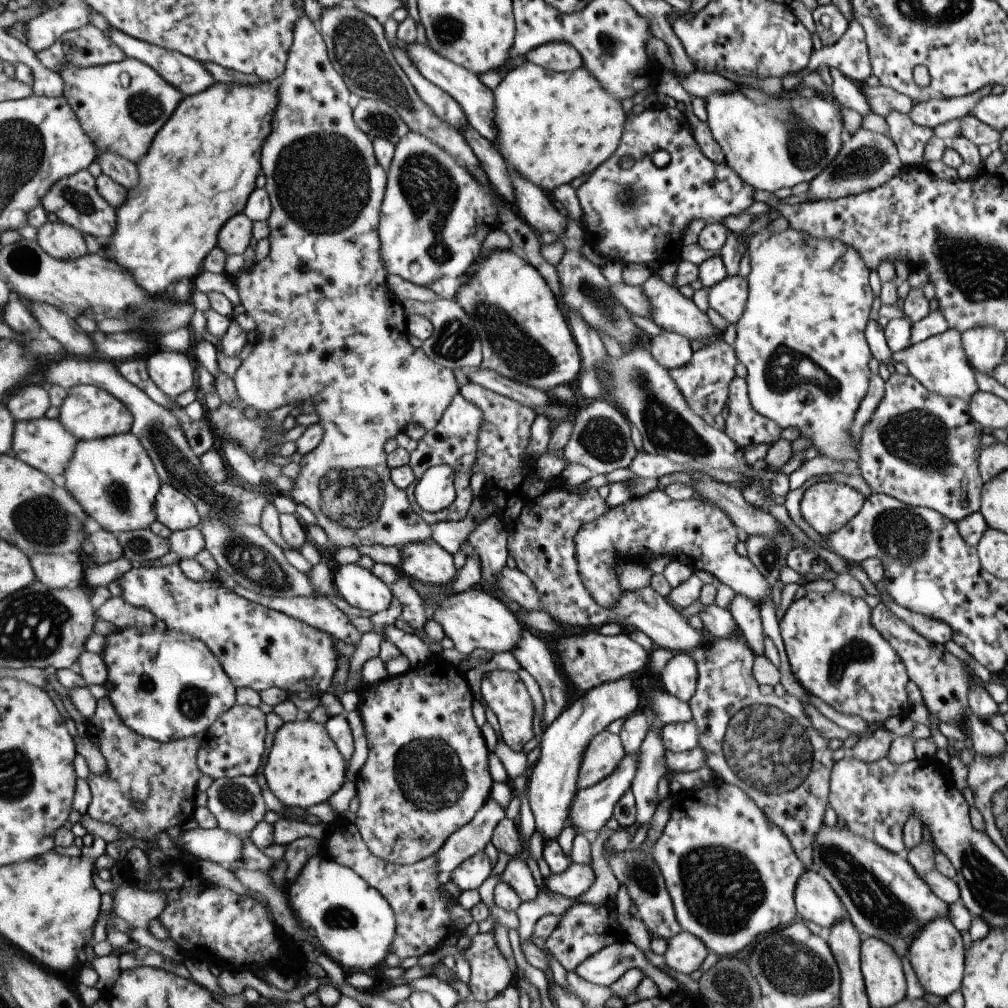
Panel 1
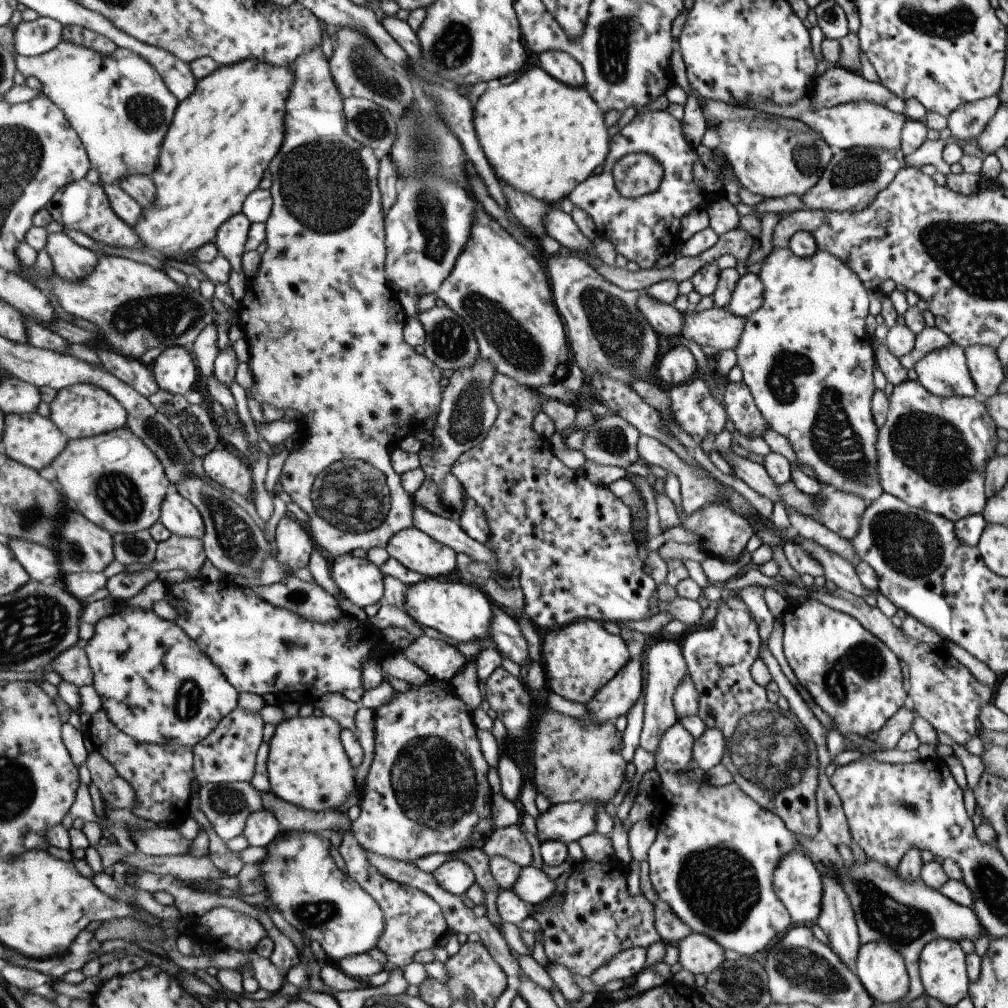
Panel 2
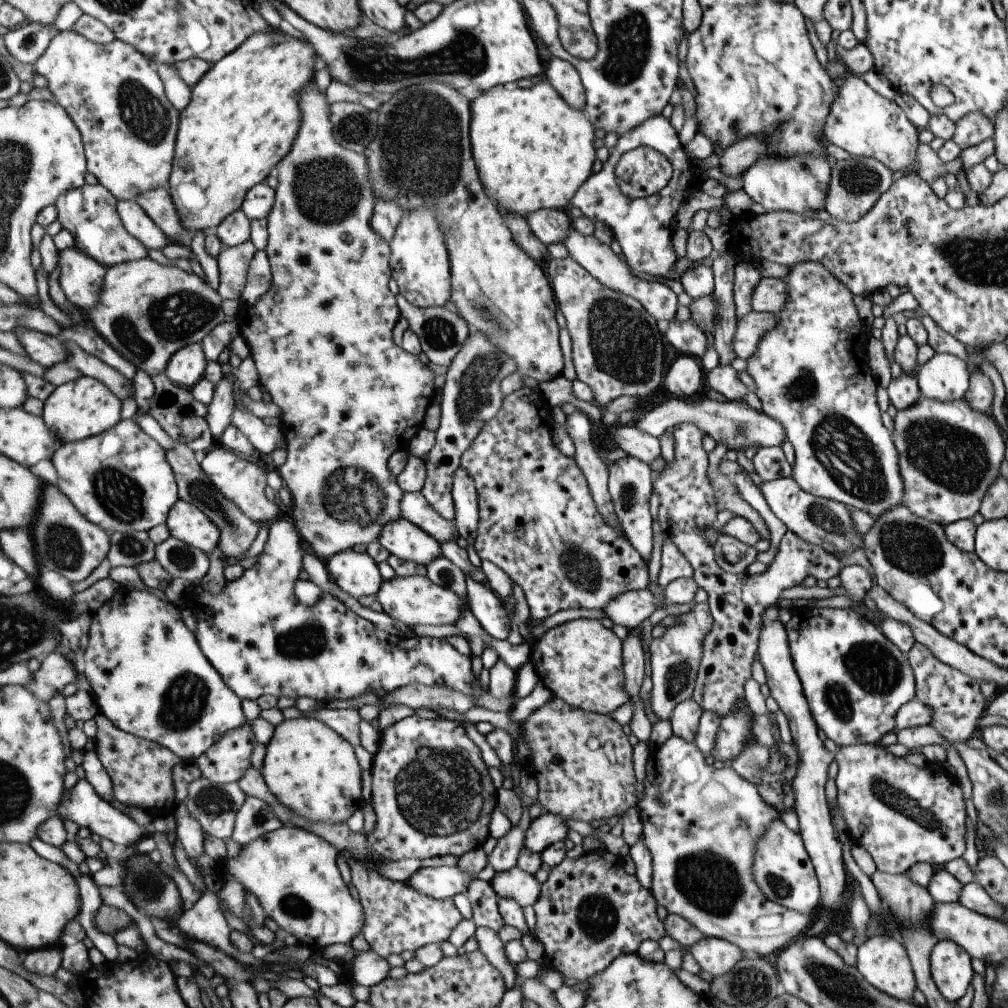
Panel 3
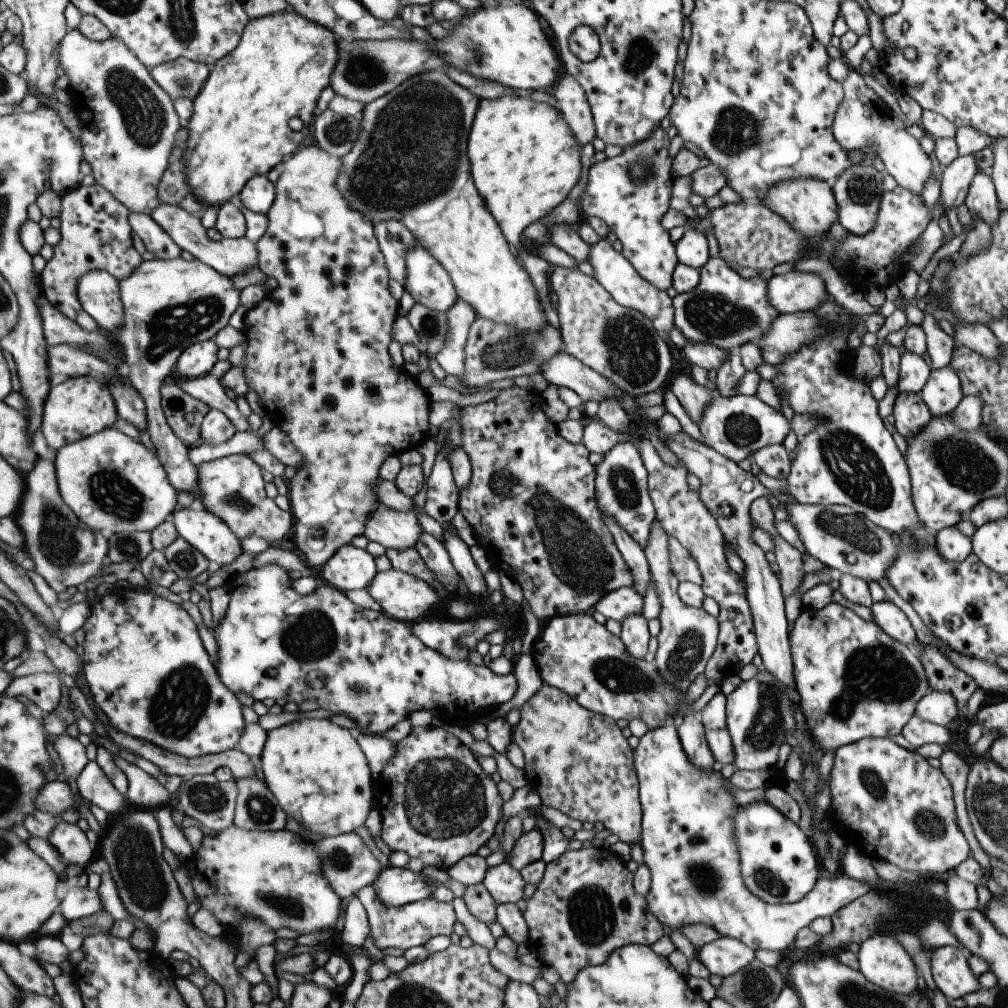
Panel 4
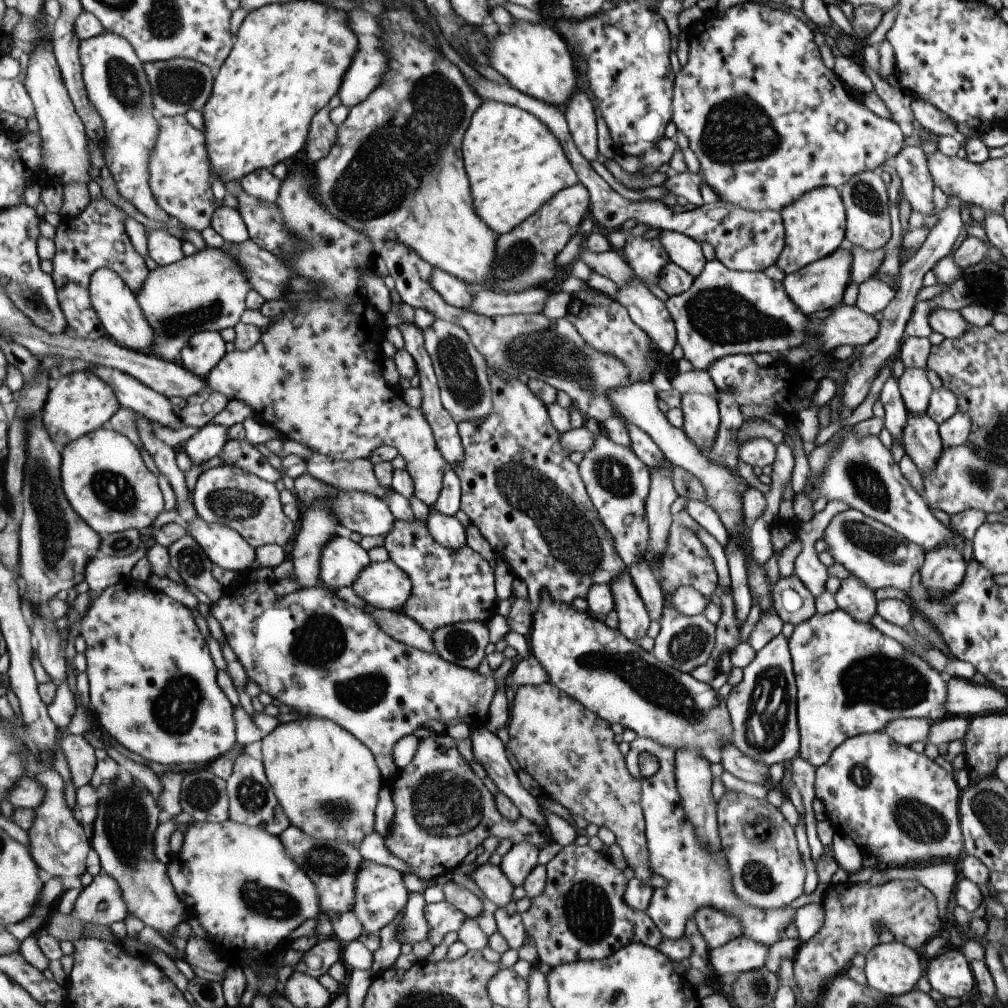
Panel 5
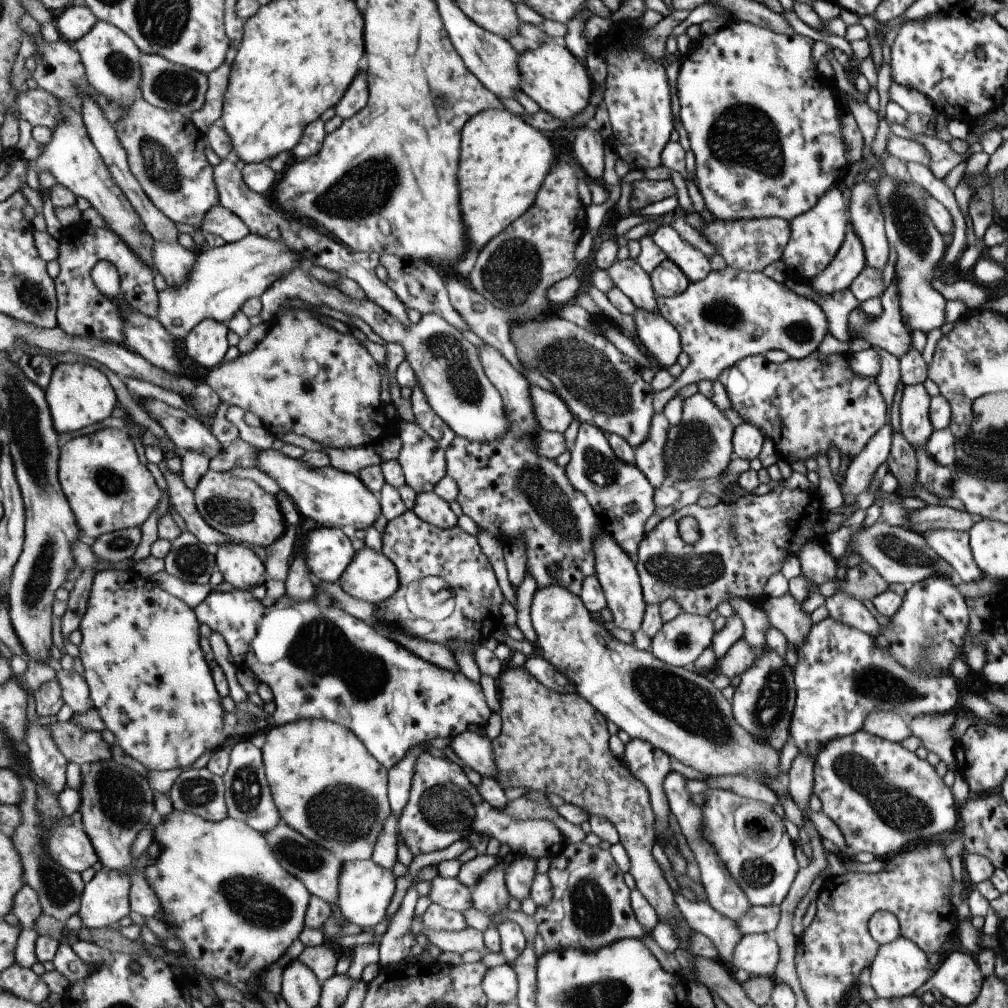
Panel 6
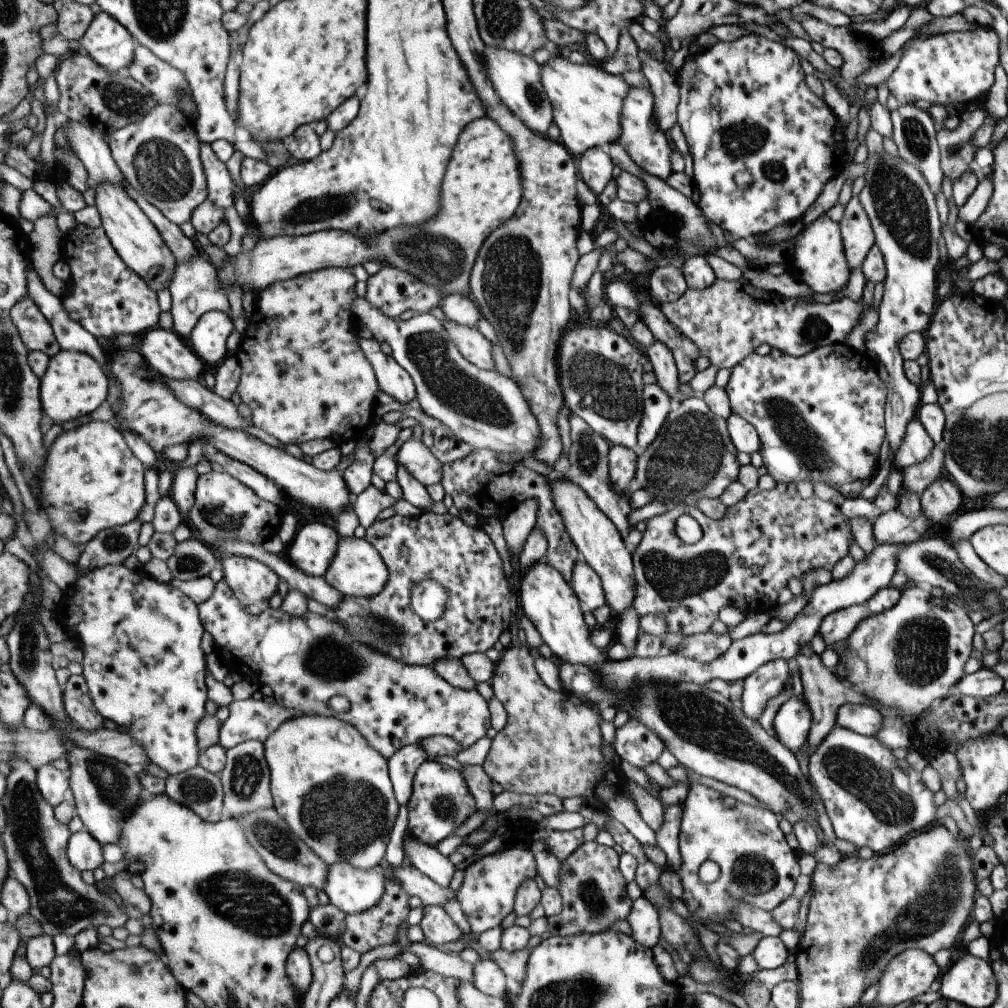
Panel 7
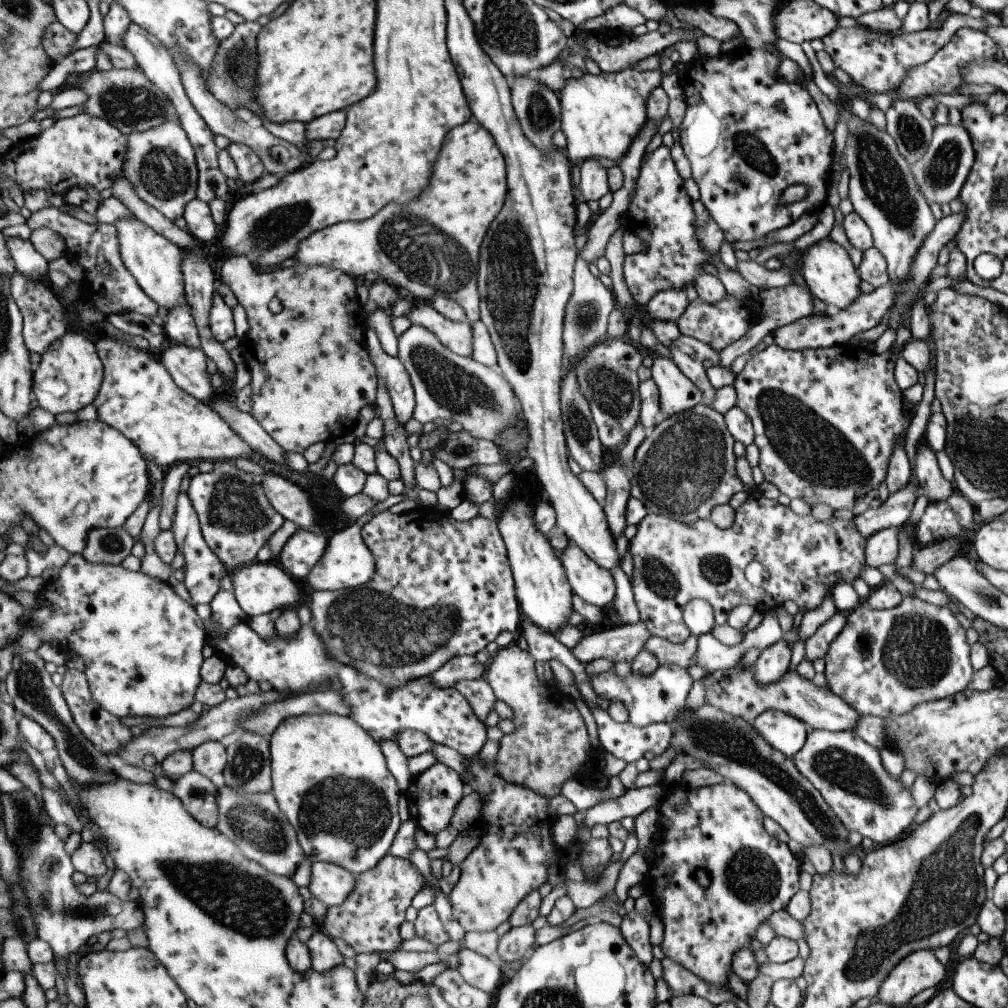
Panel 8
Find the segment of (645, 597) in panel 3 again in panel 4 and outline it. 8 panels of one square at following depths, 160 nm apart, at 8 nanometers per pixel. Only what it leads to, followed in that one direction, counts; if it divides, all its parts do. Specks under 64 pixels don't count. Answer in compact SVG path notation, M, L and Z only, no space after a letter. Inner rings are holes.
M619 587L614 591L607 592L597 603L593 610L603 614L606 619L616 620L618 623L630 614L641 612L643 597L631 587Z

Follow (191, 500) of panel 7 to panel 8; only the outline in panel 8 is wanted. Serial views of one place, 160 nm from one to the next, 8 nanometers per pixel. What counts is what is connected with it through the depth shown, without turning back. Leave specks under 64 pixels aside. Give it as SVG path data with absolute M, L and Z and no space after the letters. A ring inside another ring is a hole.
M188 490L179 494L176 516L171 531L175 534L179 551L181 551L186 560L185 567L187 570L185 570L186 580L184 585L190 597L195 606L211 605L215 596L218 596L219 590L221 590L221 578L225 575L230 575L230 572L215 555L215 552L211 550L210 545L207 544L202 534L202 526L200 525L197 510L195 510L195 504L191 502Z

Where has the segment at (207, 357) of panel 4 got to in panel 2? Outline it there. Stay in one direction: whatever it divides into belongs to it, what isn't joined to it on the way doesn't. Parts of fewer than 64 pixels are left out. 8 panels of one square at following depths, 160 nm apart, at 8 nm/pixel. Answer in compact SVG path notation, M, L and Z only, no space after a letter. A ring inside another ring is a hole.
M171 347L153 360L152 369L158 386L173 394L188 397L200 382L200 370L191 348Z

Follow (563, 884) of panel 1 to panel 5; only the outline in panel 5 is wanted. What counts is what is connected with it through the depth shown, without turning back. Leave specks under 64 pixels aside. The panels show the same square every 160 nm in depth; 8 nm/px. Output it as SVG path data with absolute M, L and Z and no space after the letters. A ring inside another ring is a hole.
M491 862L479 865L468 878L473 880L491 903L498 907L507 907L512 904L513 890L515 887L505 876L500 865L495 866Z

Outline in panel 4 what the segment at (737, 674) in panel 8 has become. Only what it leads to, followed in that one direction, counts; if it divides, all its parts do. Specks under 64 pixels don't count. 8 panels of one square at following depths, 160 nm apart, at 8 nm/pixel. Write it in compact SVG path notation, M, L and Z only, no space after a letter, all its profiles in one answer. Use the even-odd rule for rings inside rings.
M911 715L911 718L903 725L900 734L916 749L929 743L935 743L943 747L951 739L946 727L921 720L915 715Z

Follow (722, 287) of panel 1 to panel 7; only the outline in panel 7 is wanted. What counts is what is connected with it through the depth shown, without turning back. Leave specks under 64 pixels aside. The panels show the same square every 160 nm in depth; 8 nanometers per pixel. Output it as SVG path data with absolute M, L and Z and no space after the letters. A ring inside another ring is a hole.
M856 196L845 204L843 215L838 222L848 269L860 266L866 252L874 244L874 234L862 206Z

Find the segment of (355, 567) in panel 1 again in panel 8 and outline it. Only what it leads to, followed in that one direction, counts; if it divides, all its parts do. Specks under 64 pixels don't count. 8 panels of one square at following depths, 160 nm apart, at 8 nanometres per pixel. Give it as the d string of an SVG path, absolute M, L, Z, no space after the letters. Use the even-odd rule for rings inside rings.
M301 529L285 544L280 563L297 582L305 580L310 576L311 570L323 560L329 539L325 534Z

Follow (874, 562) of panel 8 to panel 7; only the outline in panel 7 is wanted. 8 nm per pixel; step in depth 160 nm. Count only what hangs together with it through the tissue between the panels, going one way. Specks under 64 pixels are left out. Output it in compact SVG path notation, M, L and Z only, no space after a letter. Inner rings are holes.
M896 508L881 513L872 524L876 544L912 543L927 530L931 523L920 510L913 519L903 516Z

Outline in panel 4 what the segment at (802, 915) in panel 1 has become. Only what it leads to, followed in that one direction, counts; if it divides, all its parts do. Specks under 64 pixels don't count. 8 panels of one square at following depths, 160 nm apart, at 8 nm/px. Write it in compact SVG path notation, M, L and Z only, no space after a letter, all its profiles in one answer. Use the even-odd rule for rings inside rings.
M753 801L739 805L732 816L732 837L738 850L745 888L768 905L797 902L816 883L821 867L809 839L794 822L768 802Z

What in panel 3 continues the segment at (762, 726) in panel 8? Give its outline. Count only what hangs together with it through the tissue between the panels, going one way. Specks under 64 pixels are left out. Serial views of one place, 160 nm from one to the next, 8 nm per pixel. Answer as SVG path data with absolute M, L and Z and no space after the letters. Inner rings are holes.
M811 607L810 609L792 608L790 615L787 617L787 623L783 624L783 626L790 646L792 665L797 673L803 696L808 704L809 712L811 713L816 727L825 734L826 738L834 742L837 748L845 745L860 745L865 743L877 745L883 734L895 732L895 713L902 704L914 698L914 674L912 673L908 660L903 657L903 653L892 642L889 642L889 640L883 636L883 633L869 619L864 619L863 615L858 615L858 612L853 609L830 607L818 609L815 607Z

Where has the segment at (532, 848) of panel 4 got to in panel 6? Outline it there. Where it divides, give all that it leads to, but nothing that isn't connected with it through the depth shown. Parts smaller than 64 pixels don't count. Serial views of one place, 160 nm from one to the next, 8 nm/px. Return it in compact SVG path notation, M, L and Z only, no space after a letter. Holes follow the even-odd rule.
M519 855L513 863L507 875L507 884L511 896L519 902L529 898L536 879L535 860Z

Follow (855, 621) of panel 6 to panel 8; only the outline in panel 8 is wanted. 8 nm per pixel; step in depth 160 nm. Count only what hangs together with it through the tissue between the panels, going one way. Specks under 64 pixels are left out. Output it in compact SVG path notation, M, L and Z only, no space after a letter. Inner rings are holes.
M834 611L833 616L823 622L808 640L805 640L805 656L807 662L812 663L817 658L822 658L827 652L829 644L835 640L838 632L845 626L845 614Z

